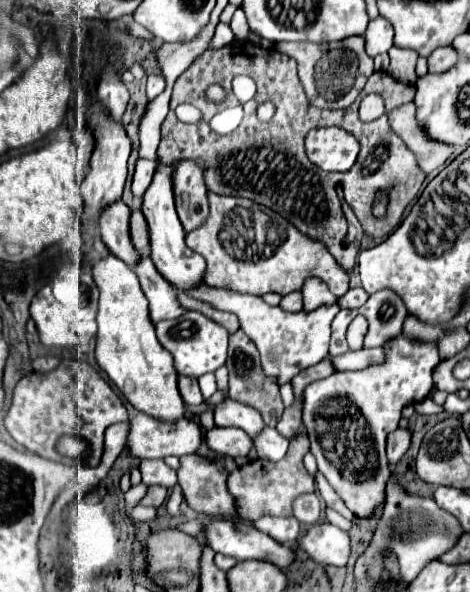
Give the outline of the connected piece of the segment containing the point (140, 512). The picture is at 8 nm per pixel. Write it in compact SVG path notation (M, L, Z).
M136 506L136 508L132 508L132 512L130 512L130 518L132 518L132 520L138 520L138 522L156 520L156 516L158 516L158 510L156 510L156 508L146 508L146 506Z

